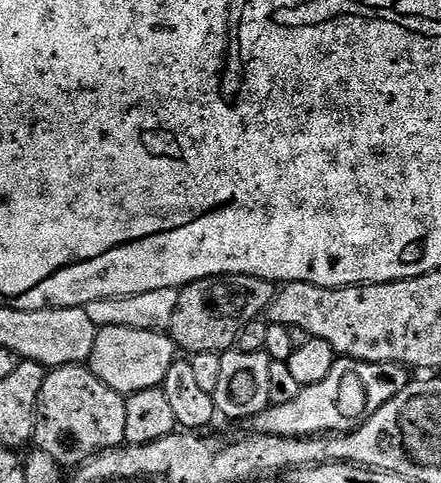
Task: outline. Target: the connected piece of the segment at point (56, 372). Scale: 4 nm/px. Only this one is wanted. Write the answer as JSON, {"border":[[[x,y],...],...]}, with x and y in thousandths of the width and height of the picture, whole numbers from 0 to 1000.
{"border":[[[152,754],[138,762],[120,762],[109,770],[104,791],[95,791],[95,816],[86,816],[91,847],[82,853],[82,901],[77,919],[88,934],[113,940],[122,957],[138,965],[179,965],[245,928],[268,928],[281,919],[286,899],[283,822],[270,812],[249,807],[240,791],[231,791],[211,774],[206,760],[186,754]]]}

